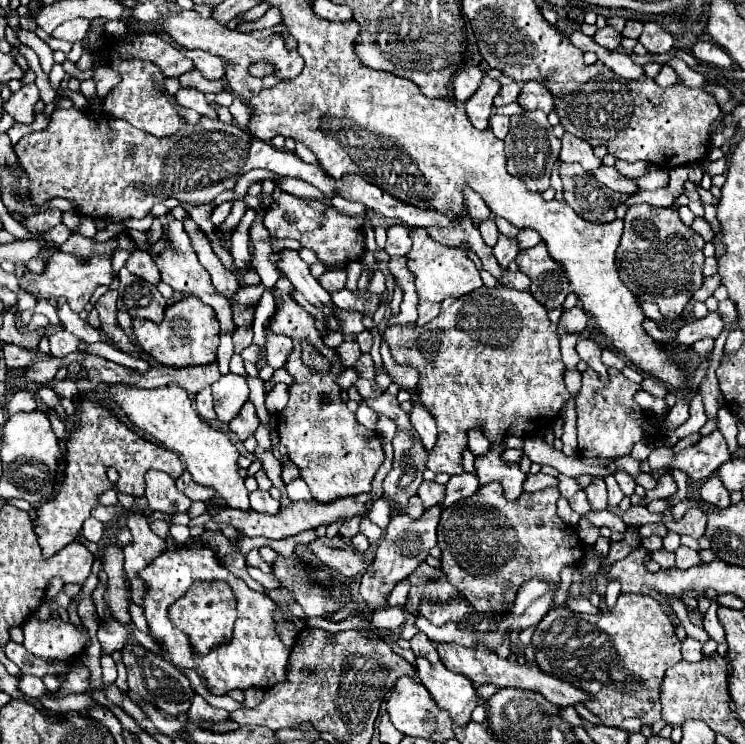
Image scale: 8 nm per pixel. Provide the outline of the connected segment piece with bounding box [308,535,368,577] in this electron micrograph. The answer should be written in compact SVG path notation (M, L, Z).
M338 535L332 537L332 539L320 537L312 543L308 543L308 551L312 551L320 559L320 563L336 569L344 577L356 577L356 575L360 575L368 569L368 565L362 563L364 555L360 555L350 545L350 541L346 541Z

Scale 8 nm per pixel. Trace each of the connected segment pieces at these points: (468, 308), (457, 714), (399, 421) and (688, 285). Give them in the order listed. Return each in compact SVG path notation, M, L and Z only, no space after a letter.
M482 287L460 299L442 301L440 315L424 327L390 325L384 341L398 365L414 365L420 373L420 399L438 425L436 449L428 453L428 469L460 475L466 429L484 425L484 435L500 443L508 435L524 437L558 417L570 399L564 385L564 363L556 325L530 291Z
M416 657L416 669L422 685L432 693L436 703L450 713L452 721L458 727L468 725L470 715L478 705L478 695L472 681L460 673L448 671L442 661L432 665L426 659Z
M392 383L378 399L364 399L362 403L366 403L376 413L388 415L398 425L398 429L406 429L406 427L410 427L410 417L400 409L400 403L396 399L398 391L400 391L400 387L396 383Z
M632 205L624 217L624 235L616 253L616 265L622 283L640 299L656 303L664 319L678 319L686 307L686 303L692 299L694 291L702 285L702 255L704 239L688 225L680 221L680 215L670 207L652 207L652 205Z

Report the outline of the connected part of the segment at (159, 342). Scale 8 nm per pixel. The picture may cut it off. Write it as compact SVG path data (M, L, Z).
M186 297L168 305L164 321L160 325L144 319L134 319L134 333L150 357L154 357L160 365L170 367L208 365L216 361L216 349L220 345L220 327L216 313L212 313L212 307L204 305L198 297Z

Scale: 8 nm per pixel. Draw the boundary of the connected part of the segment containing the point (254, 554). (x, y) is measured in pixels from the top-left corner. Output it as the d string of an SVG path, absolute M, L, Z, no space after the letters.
M253 549L246 555L246 562L248 566L260 568L264 573L272 573L273 570L267 562L265 562L259 555L258 549Z

